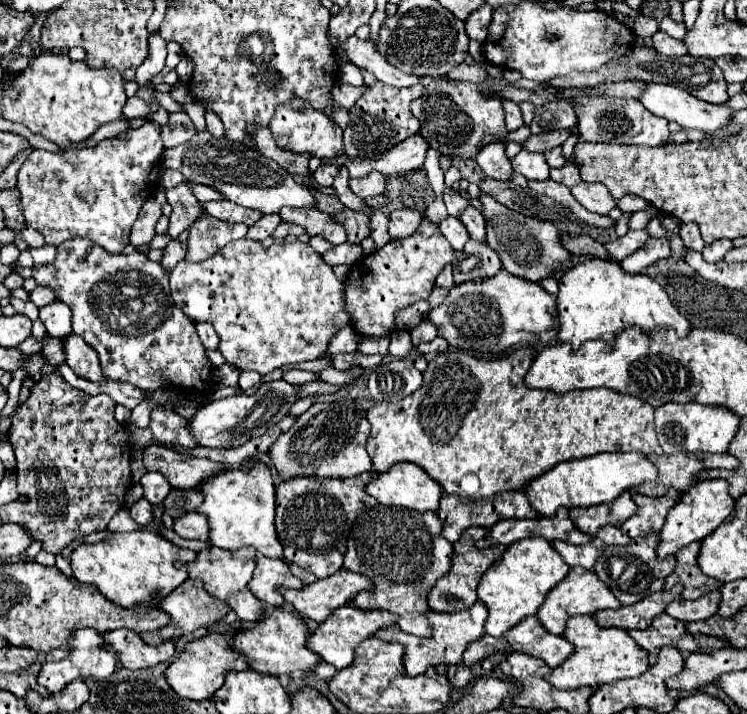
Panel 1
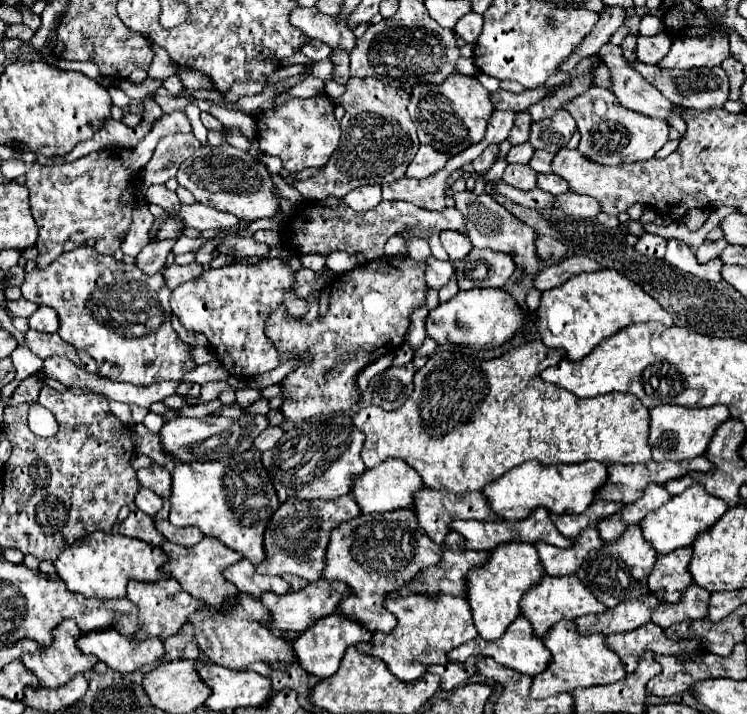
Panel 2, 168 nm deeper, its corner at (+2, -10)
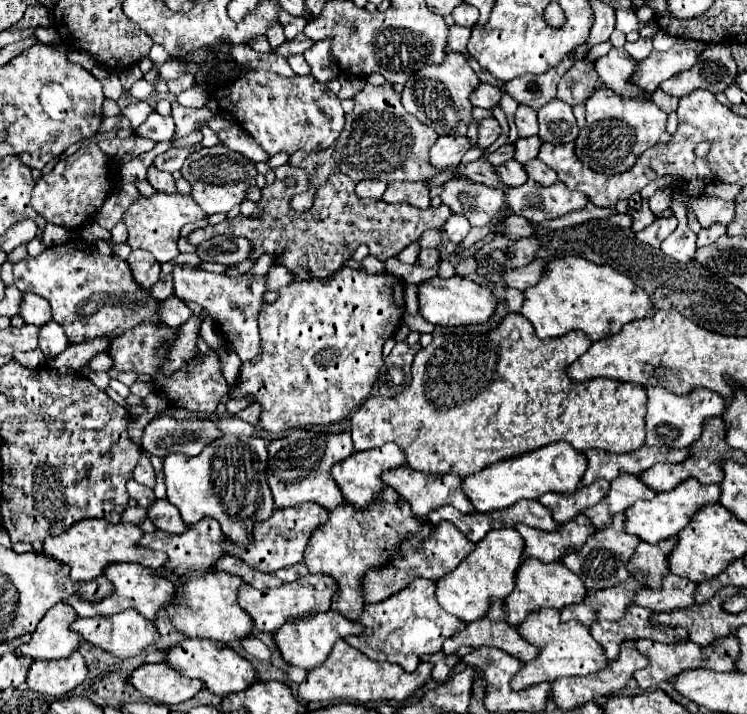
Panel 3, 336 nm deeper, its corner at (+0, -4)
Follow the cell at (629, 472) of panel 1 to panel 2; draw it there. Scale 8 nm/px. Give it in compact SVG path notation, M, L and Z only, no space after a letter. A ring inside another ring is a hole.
M587 460L581 464L557 464L557 466L541 466L539 462L525 462L505 478L499 478L497 482L491 482L485 486L483 496L487 498L489 508L501 518L501 520L521 520L527 518L531 510L537 506L545 506L549 512L555 514L581 514L595 498L597 488L601 488L607 482L607 468L601 462Z

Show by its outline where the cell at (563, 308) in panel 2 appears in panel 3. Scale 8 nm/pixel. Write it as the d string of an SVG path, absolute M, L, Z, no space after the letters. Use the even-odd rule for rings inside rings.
M563 256L553 258L539 284L525 292L521 314L533 324L543 340L579 330L591 342L599 342L617 334L627 322L655 314L655 306L643 288L629 280L629 276L623 276L609 266L591 264L579 256Z

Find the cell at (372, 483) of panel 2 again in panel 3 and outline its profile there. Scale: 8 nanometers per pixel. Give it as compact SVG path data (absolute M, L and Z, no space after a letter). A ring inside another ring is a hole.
M385 444L381 448L373 448L367 452L355 452L351 458L335 464L335 468L331 468L331 474L335 482L341 486L347 504L353 504L355 508L367 508L375 500L379 500L383 496L383 490L387 488L387 484L383 482L383 472L401 466L407 466L407 458L403 450L397 444Z

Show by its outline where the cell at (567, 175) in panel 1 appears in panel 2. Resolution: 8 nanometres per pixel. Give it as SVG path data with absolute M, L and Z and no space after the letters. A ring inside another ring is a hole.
M537 174L537 188L557 196L557 194L565 194L569 192L569 186L565 184L563 178L559 178L557 174Z

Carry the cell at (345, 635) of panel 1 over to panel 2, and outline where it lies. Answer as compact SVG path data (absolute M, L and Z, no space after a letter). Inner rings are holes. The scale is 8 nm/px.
M335 612L335 614L329 614L321 620L317 620L313 626L309 626L309 630L301 632L297 636L297 640L293 642L293 650L295 650L295 656L297 656L297 662L303 670L307 670L309 674L317 676L317 678L329 678L337 672L337 666L345 654L345 650L349 646L355 646L359 642L367 642L371 640L371 632L365 630L361 624L357 622L351 622L347 620L343 614Z

